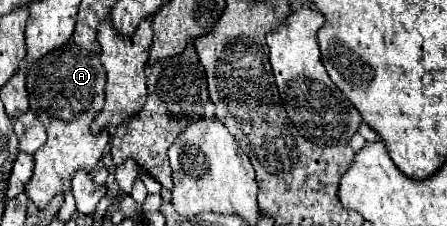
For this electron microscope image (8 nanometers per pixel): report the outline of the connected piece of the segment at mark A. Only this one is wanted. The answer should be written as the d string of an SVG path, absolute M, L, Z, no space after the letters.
M72 40L68 46L60 46L60 50L52 50L52 54L28 64L26 88L30 110L40 118L48 132L46 144L34 154L34 176L26 184L26 194L38 208L44 208L58 192L68 192L76 170L84 168L92 172L100 162L110 136L106 130L98 136L92 134L90 124L104 106L104 84L106 70L98 54L76 46Z

